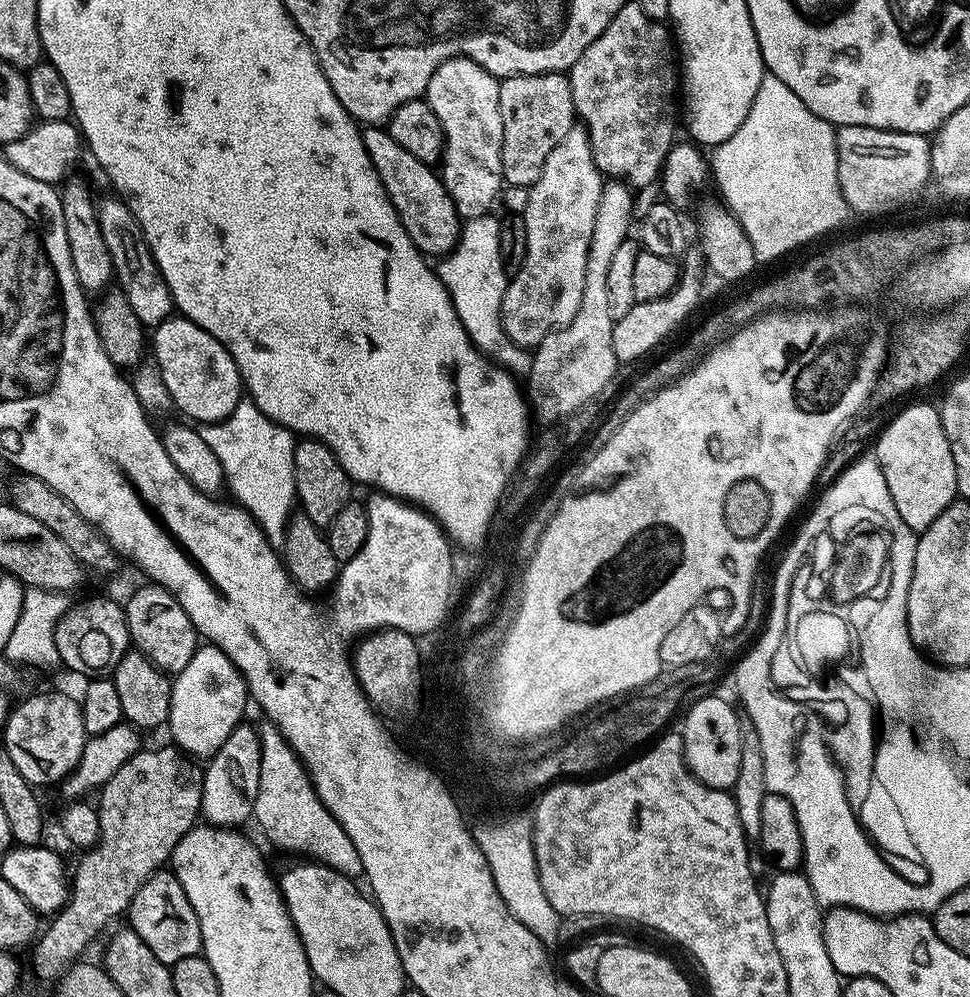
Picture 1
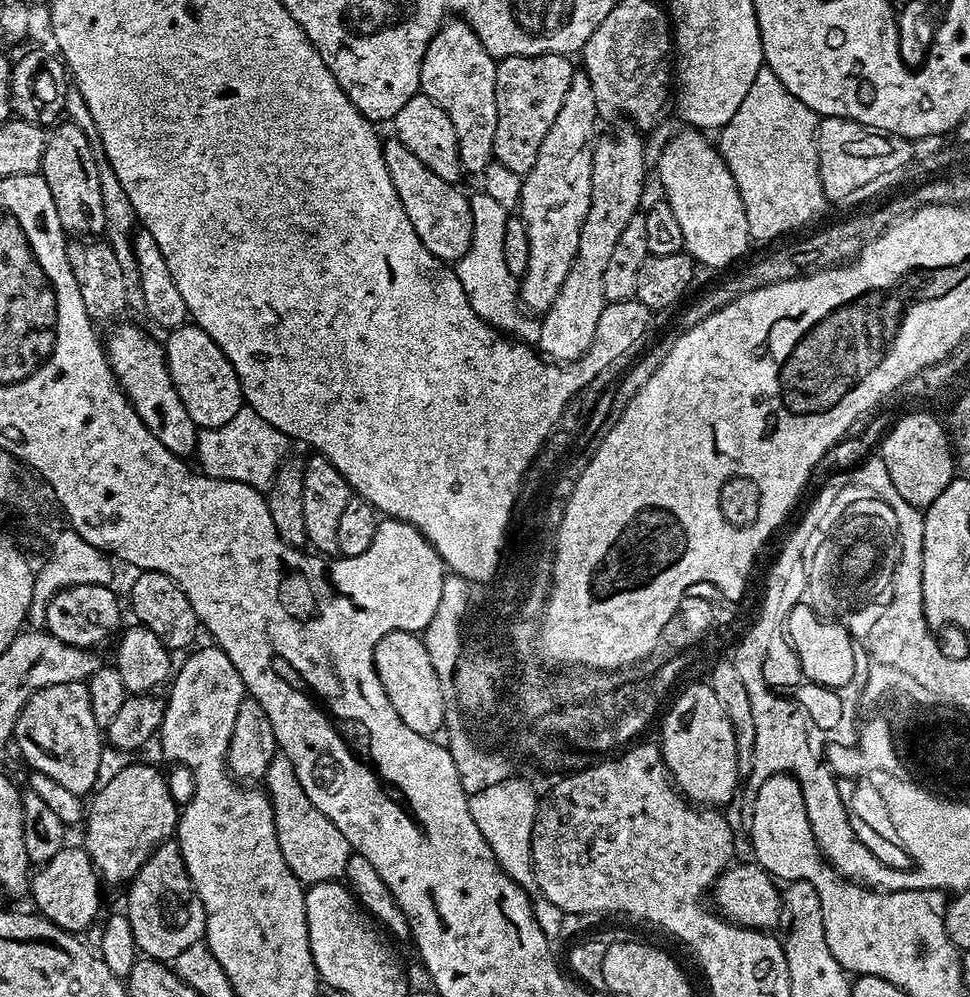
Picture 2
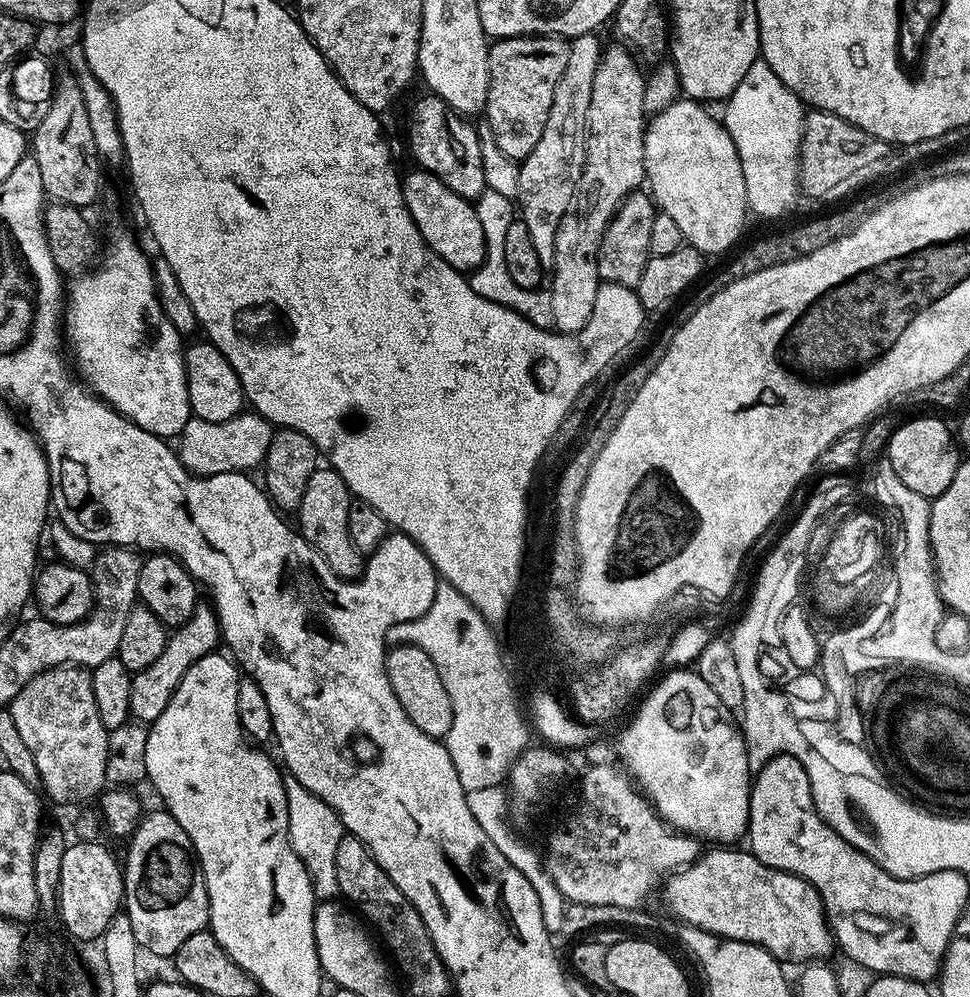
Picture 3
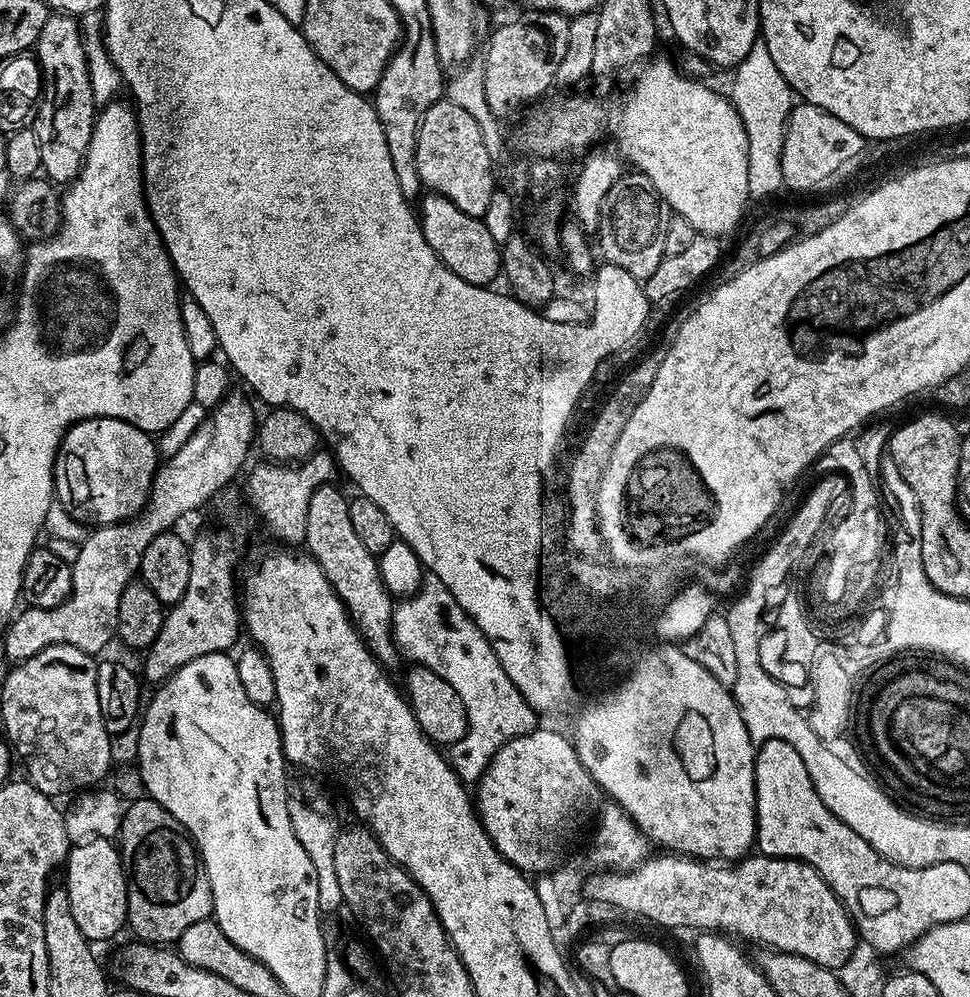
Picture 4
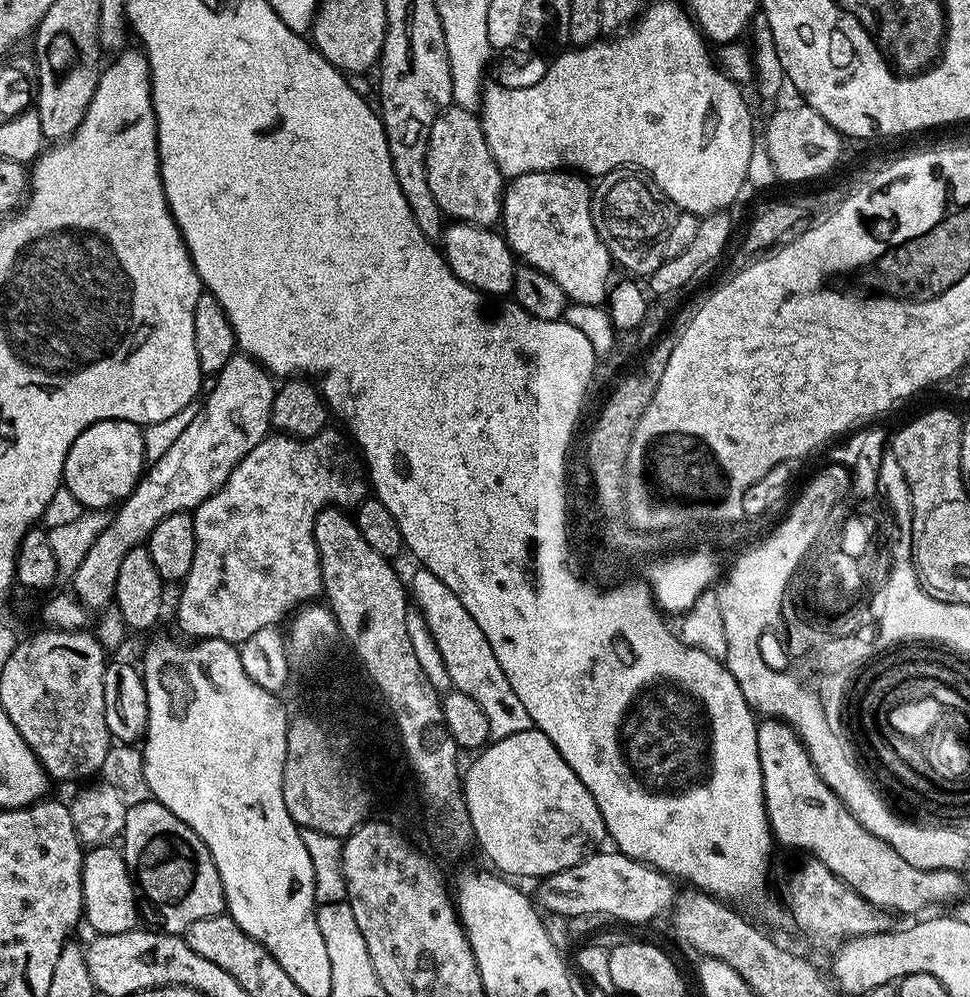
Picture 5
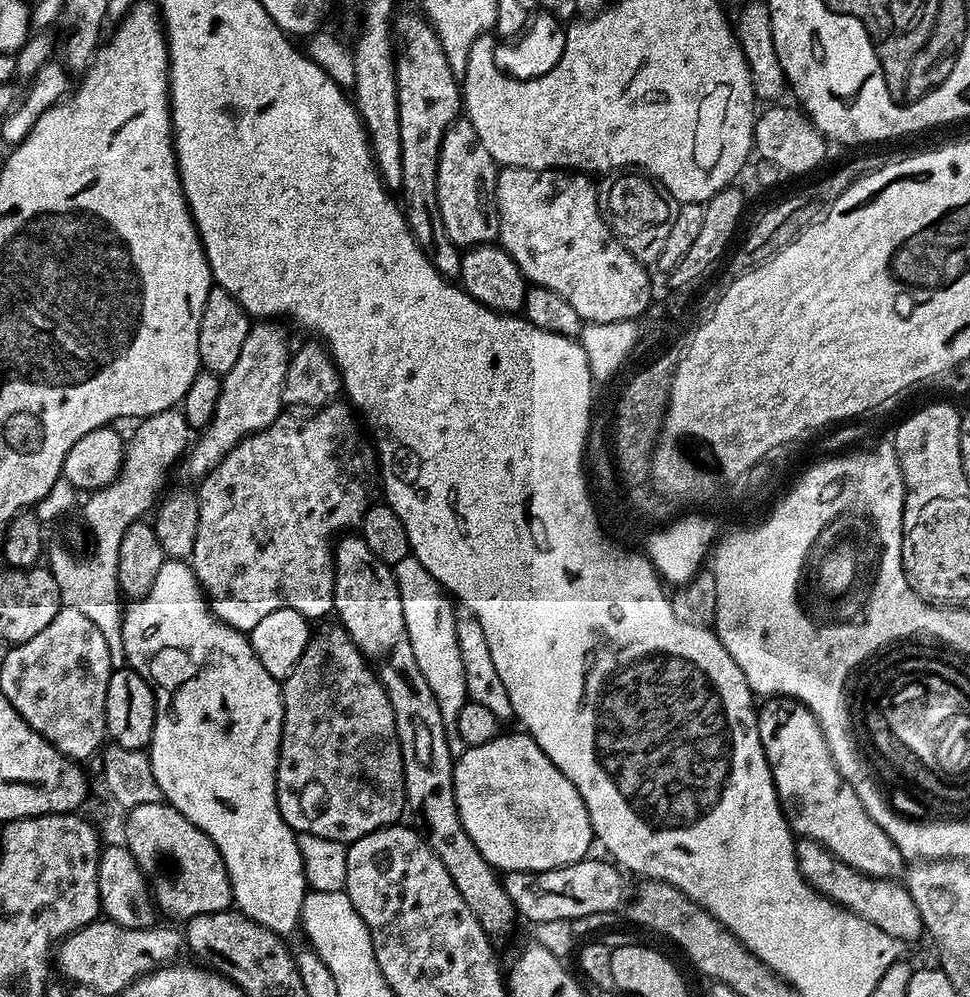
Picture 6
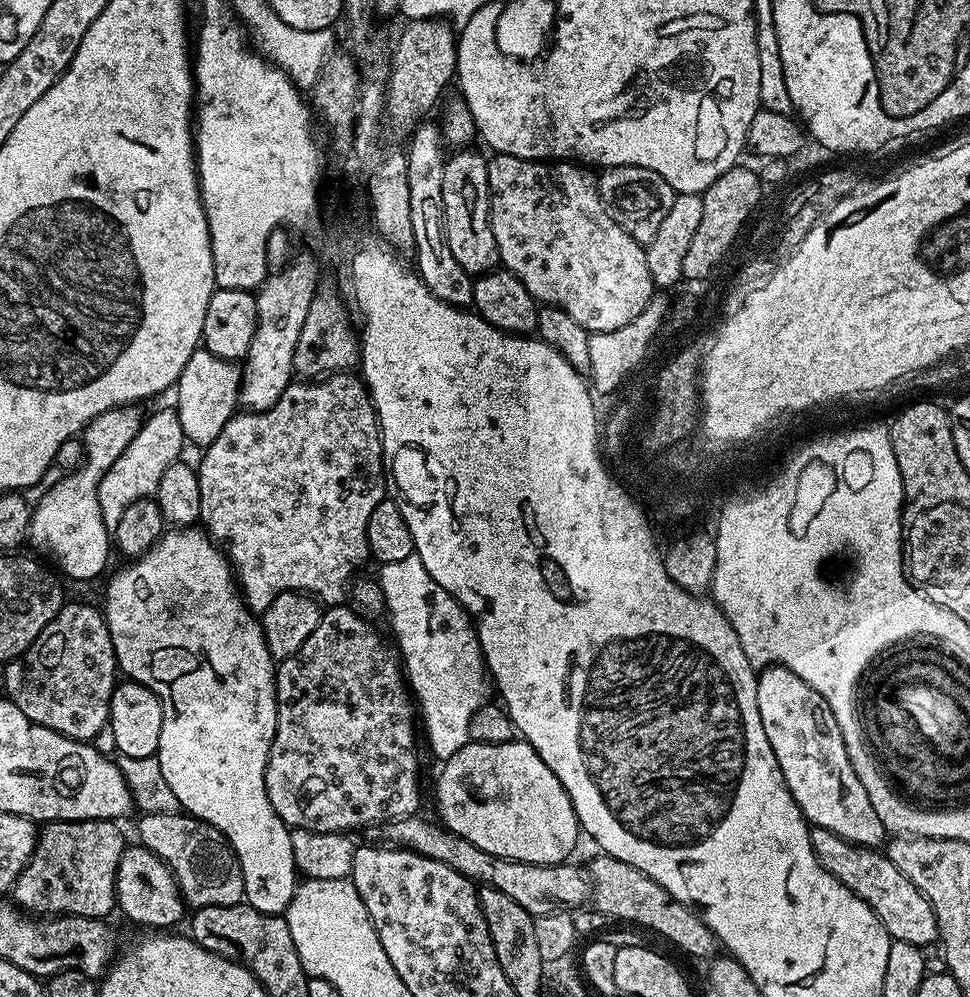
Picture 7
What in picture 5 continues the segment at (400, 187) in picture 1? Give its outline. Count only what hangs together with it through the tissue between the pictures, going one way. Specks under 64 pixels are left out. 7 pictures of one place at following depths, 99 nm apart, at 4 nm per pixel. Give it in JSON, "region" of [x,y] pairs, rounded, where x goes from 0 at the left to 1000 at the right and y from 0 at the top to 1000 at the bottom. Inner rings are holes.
{"region":[[[463,224],[456,233],[456,252],[464,271],[480,283],[480,287],[498,293],[503,299],[520,299],[527,294],[534,261],[514,232],[488,225]]]}

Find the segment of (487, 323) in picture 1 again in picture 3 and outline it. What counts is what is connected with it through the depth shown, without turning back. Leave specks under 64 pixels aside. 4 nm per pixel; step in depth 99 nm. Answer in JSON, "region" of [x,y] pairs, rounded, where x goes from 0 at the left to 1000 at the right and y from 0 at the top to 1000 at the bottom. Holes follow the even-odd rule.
{"region":[[[500,189],[498,195],[489,204],[493,223],[497,223],[497,235],[501,235],[503,244],[499,262],[485,275],[489,295],[497,295],[497,299],[503,299],[505,303],[513,303],[513,307],[522,307],[526,311],[538,315],[538,319],[551,323],[551,327],[568,330],[571,326],[571,311],[567,311],[567,292],[533,287],[530,279],[526,279],[526,275],[522,271],[522,255],[518,250],[522,244],[522,234],[526,223],[533,220],[534,217],[534,209],[529,198],[513,195],[513,191]]]}

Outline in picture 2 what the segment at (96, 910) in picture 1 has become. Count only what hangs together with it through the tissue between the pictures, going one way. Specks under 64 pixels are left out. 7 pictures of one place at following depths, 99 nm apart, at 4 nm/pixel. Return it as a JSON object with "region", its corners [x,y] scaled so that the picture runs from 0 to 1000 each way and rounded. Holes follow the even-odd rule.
{"region":[[[136,764],[105,792],[94,795],[85,826],[85,850],[108,888],[128,889],[139,881],[161,850],[180,836],[182,825],[184,806],[181,810],[172,780],[157,766]]]}

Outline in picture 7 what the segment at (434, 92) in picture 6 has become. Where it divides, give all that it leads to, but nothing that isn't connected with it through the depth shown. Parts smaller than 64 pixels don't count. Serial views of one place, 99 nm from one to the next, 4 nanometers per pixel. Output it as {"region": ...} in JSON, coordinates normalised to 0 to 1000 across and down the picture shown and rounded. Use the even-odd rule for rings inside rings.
{"region":[[[434,122],[426,129],[419,144],[421,185],[423,187],[423,220],[427,226],[427,268],[435,283],[449,299],[456,299],[469,309],[481,310],[487,304],[489,278],[472,267],[458,238],[458,204],[456,203],[456,175],[460,159],[460,145],[453,123]]]}

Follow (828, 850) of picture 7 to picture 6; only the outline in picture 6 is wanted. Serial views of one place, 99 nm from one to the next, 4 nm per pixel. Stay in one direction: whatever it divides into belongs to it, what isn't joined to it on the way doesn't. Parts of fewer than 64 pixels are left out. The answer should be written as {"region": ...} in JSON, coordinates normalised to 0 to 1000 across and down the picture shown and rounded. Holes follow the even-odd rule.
{"region":[[[832,841],[821,843],[821,864],[830,885],[839,894],[893,921],[893,925],[905,929],[905,933],[913,933],[913,937],[918,937],[923,943],[935,945],[954,938],[946,909],[942,909],[942,901],[927,882],[889,877],[885,872],[875,869],[873,863],[866,863],[849,852],[847,847]]]}

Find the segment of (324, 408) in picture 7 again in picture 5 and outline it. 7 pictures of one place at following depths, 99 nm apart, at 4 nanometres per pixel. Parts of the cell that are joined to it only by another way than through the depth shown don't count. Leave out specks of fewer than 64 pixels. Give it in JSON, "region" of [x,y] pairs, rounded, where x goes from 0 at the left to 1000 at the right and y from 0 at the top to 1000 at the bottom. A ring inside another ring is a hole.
{"region":[[[335,431],[324,438],[315,438],[313,440],[292,435],[277,435],[273,437],[270,443],[266,443],[266,447],[262,447],[262,451],[258,451],[258,455],[254,455],[254,459],[249,459],[249,463],[245,463],[245,467],[241,467],[237,479],[233,479],[231,486],[220,497],[212,499],[212,504],[208,504],[200,511],[198,514],[200,540],[202,541],[200,564],[196,564],[196,576],[185,587],[186,603],[181,606],[181,622],[186,625],[187,632],[192,637],[198,638],[194,640],[197,640],[199,643],[232,642],[246,648],[254,640],[258,640],[258,636],[263,636],[265,632],[270,632],[271,630],[288,627],[290,625],[288,622],[292,618],[294,620],[300,619],[306,610],[323,605],[333,595],[332,568],[328,560],[328,548],[324,544],[326,517],[332,511],[340,509],[356,512],[366,511],[367,507],[376,502],[381,493],[381,485],[377,480],[376,470],[369,460],[368,450],[360,444],[356,434],[354,432],[351,433]]]}

